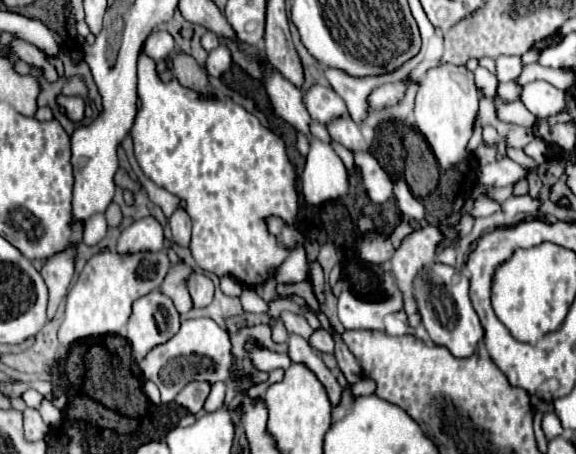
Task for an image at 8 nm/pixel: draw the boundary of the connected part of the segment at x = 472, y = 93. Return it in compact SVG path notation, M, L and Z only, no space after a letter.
M439 65L427 71L419 83L415 97L415 121L421 135L427 139L433 149L441 169L451 169L467 155L467 143L473 133L473 123L477 119L479 95L473 83L473 73L467 67L457 65Z

